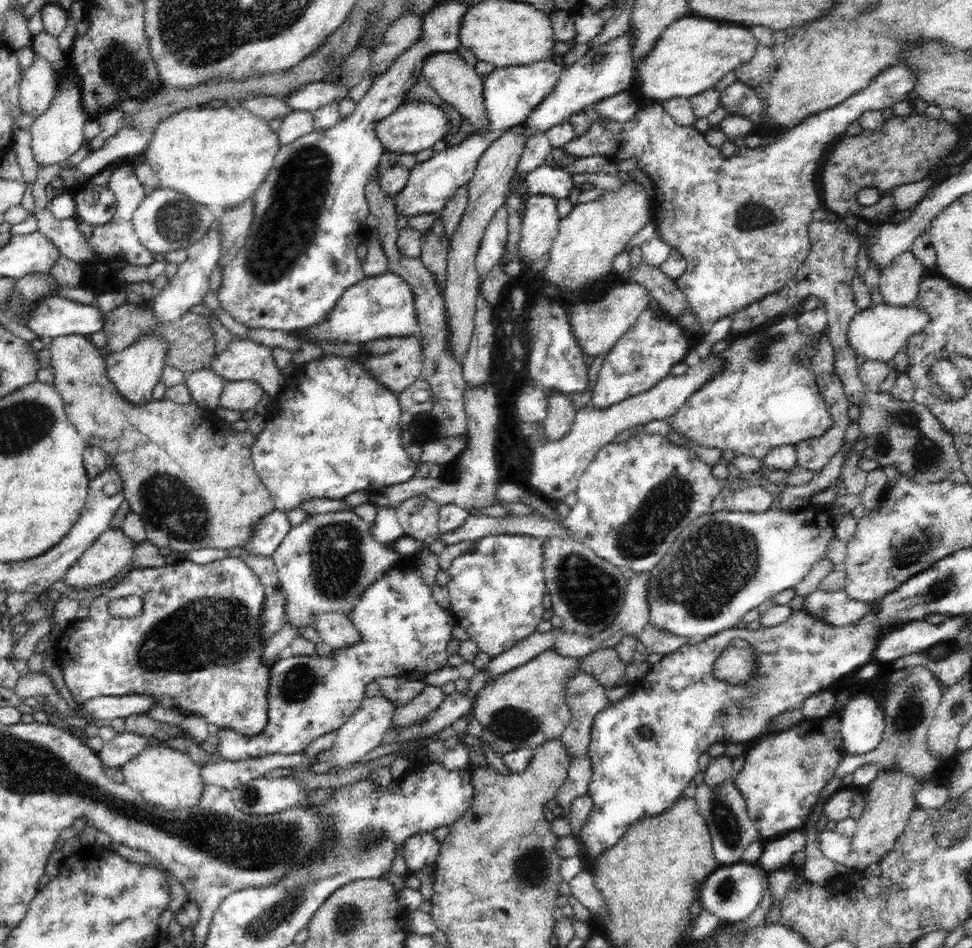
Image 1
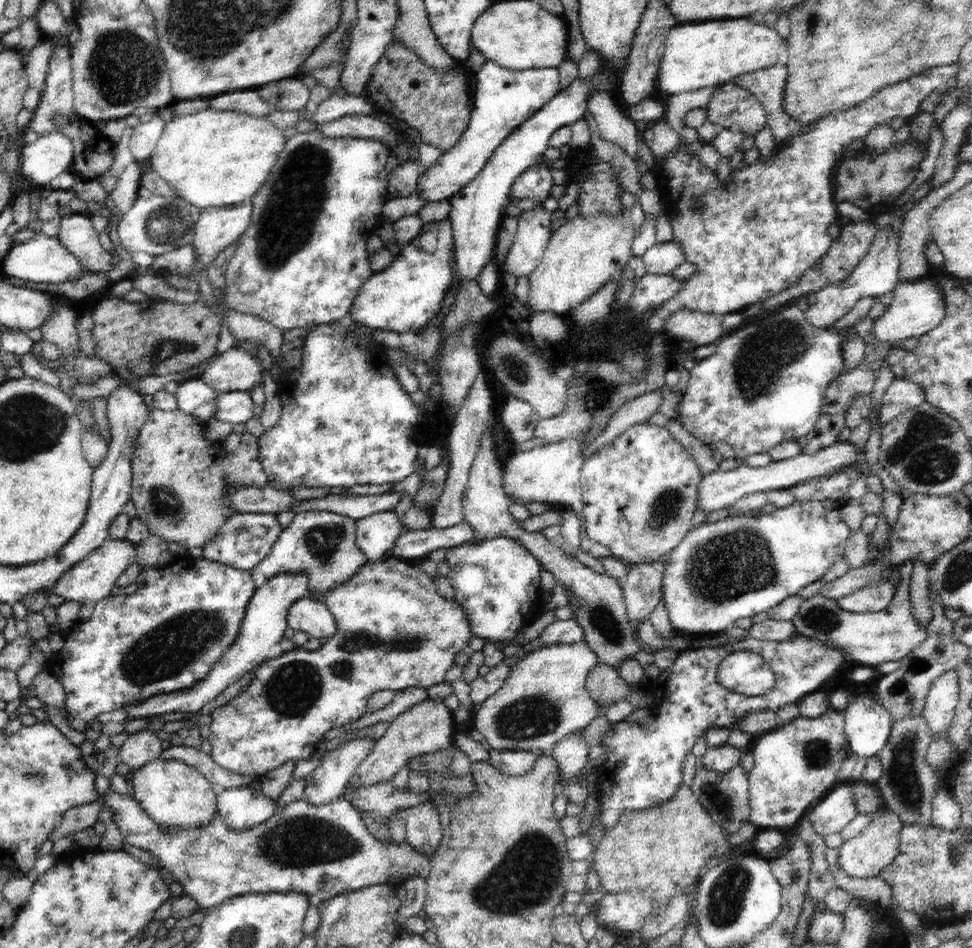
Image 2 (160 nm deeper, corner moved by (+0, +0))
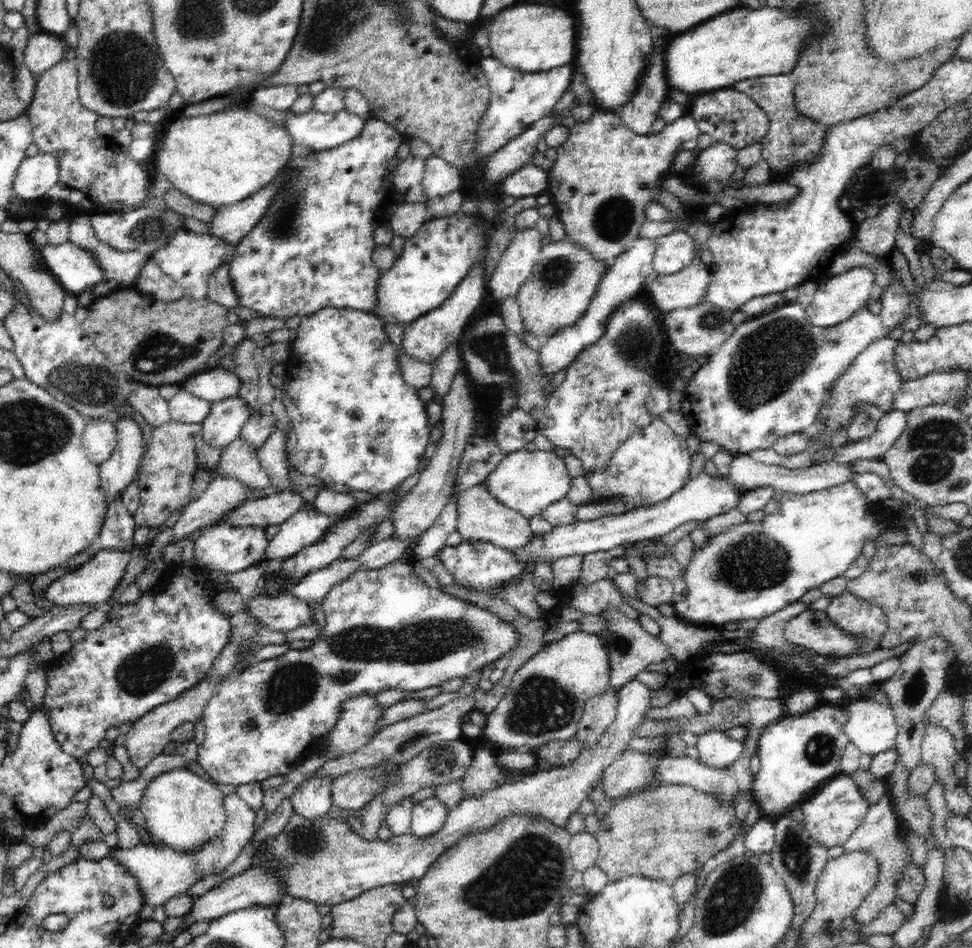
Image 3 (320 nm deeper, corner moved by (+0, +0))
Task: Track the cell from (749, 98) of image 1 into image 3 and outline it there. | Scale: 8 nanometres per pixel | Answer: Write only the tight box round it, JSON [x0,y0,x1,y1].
[688,87,769,150]

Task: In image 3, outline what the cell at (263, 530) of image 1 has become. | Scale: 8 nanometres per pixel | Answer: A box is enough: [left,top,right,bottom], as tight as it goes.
[193,524,270,573]

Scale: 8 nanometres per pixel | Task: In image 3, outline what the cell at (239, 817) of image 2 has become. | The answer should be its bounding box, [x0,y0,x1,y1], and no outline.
[110,793,256,907]

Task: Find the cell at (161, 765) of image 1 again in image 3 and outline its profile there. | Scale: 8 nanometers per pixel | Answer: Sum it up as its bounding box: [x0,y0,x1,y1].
[139,768,227,853]

